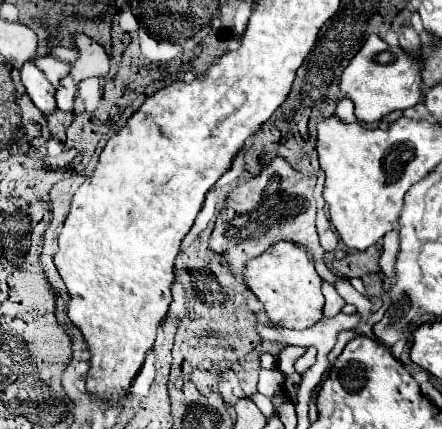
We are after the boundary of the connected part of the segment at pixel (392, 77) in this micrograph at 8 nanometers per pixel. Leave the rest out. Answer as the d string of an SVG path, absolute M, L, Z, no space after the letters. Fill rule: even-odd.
M371 35L341 75L341 89L355 103L357 117L373 123L381 121L395 109L415 107L421 101L421 61L421 52L412 56L399 46L387 45L379 35ZM385 57L389 57L391 61L385 61Z

